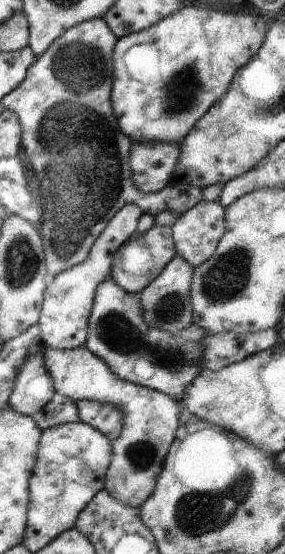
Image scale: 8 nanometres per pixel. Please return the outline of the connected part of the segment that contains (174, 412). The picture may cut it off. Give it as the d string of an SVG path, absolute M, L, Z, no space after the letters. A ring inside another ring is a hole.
M85 345L71 350L47 348L44 353L45 366L52 376L54 391L76 402L96 400L103 404L120 407L123 415L123 428L118 439L112 441L113 461L108 469L105 490L114 499L130 507L140 508L152 495L155 481L163 468L174 435L178 427L178 403L169 395L139 386L116 375L103 359Z

